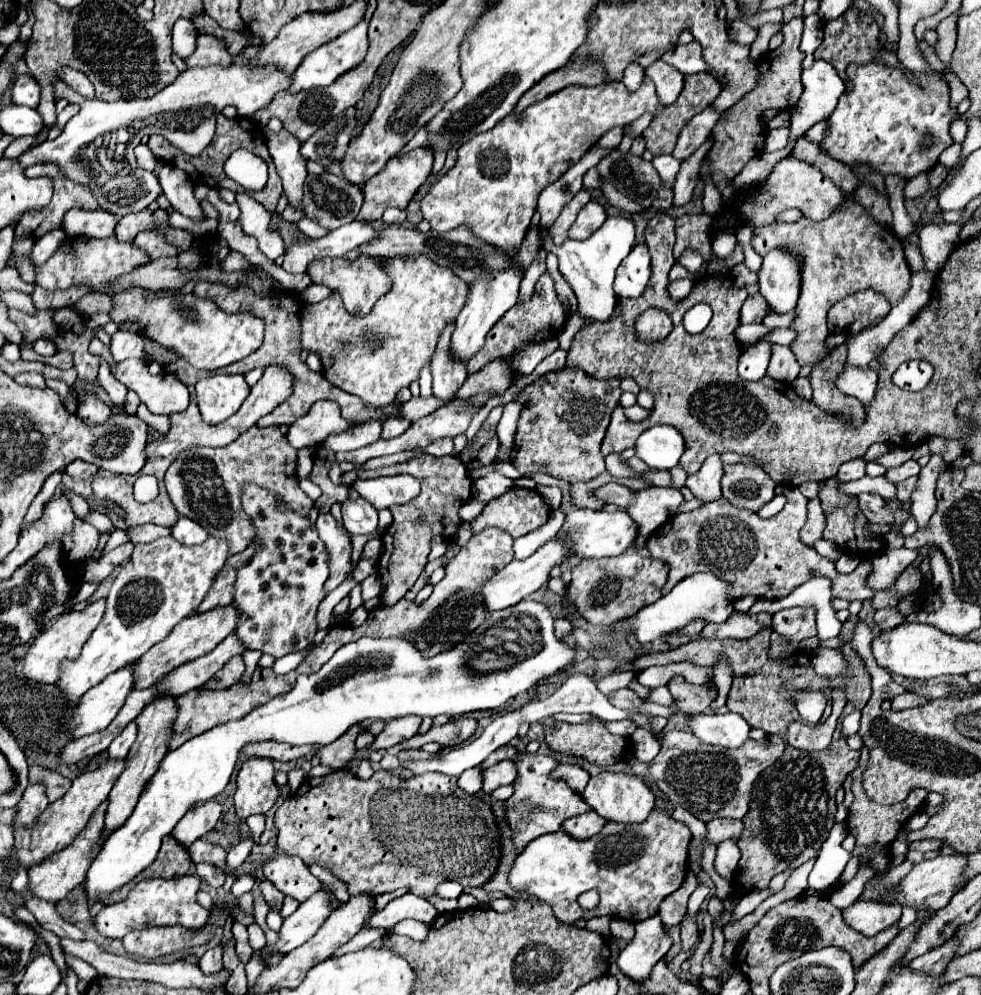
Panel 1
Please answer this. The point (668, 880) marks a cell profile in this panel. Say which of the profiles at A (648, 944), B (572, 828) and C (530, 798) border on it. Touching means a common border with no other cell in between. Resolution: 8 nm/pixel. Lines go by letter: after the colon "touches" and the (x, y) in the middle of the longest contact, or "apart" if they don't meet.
A: touches (646, 918)
B: touches (581, 838)
C: touches (539, 836)

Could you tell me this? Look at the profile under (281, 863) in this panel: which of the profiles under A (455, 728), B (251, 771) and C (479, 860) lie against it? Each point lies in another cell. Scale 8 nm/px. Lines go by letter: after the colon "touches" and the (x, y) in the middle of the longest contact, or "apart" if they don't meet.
A: apart
B: apart
C: touches (295, 856)

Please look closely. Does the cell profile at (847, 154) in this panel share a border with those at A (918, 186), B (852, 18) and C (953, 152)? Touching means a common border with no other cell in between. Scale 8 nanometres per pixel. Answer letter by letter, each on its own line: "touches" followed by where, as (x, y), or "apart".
A: touches (917, 175)
B: touches (857, 64)
C: touches (942, 151)

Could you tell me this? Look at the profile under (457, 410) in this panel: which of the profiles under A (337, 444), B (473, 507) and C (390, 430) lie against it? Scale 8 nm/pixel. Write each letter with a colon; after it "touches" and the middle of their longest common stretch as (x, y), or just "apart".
A: touches (358, 448)
B: apart
C: touches (396, 436)

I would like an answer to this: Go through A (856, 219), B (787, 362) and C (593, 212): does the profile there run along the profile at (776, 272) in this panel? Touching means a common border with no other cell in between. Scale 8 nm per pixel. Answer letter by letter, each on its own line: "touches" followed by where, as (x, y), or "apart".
A: touches (800, 270)
B: apart
C: apart

